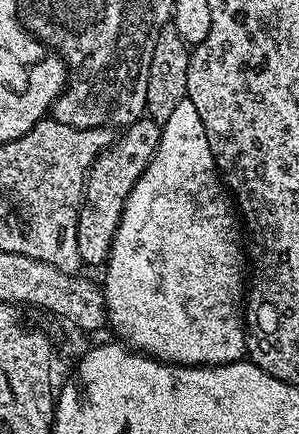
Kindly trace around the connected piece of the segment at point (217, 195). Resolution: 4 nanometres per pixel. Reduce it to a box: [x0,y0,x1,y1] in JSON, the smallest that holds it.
[103,99,247,365]

